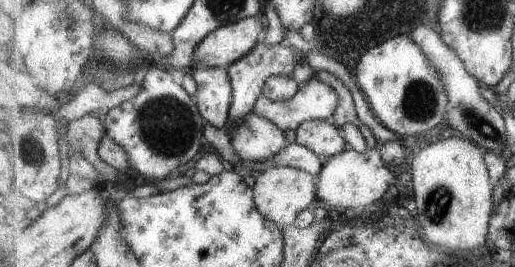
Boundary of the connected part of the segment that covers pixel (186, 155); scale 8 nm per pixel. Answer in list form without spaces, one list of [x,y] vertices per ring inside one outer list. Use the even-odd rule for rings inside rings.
[[[151,64],[138,94],[109,110],[105,119],[107,136],[127,151],[130,174],[141,182],[151,183],[167,178],[171,172],[197,158],[207,145],[203,138],[205,125],[195,97],[187,94],[174,74],[157,64]]]

